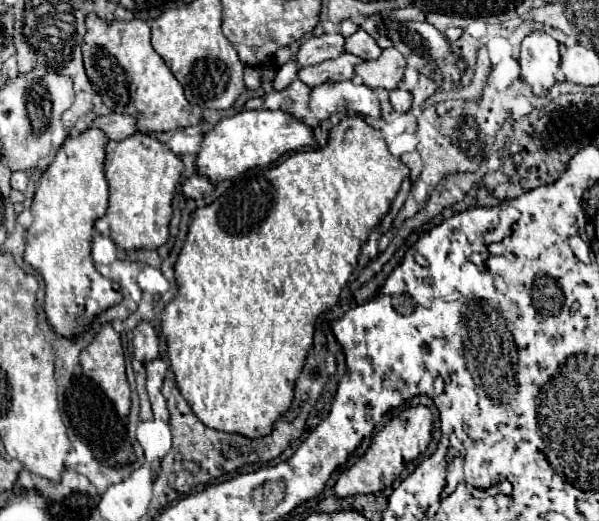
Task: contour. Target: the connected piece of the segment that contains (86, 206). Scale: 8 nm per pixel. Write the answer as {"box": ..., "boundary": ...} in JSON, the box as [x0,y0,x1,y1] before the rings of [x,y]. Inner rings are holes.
{"box":[24,127,122,337],"boundary":[[[96,127],[68,137],[42,171],[34,191],[34,221],[28,227],[24,261],[42,275],[46,283],[44,311],[48,323],[56,333],[66,337],[82,333],[90,327],[96,313],[122,301],[120,285],[102,277],[90,257],[94,221],[100,219],[108,207],[108,183],[104,179],[106,143],[108,139]]]}

